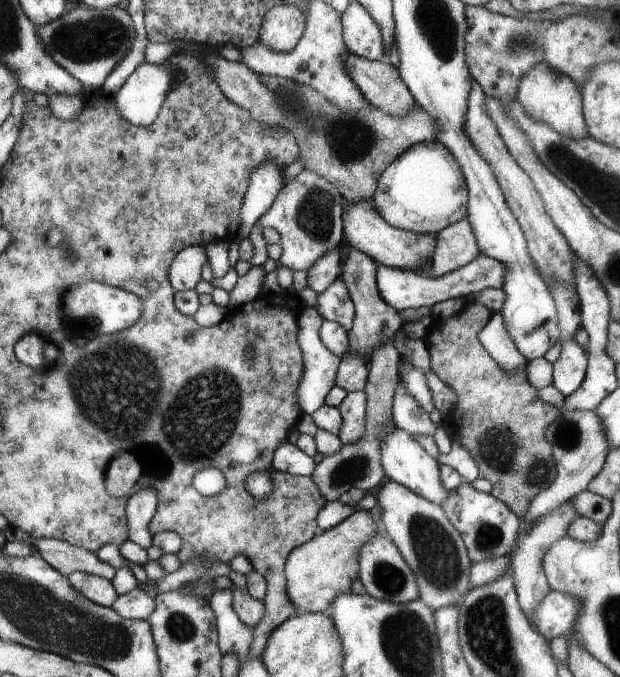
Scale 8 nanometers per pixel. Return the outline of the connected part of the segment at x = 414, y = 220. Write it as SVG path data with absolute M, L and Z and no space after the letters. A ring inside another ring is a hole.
M424 141L407 148L381 172L369 201L386 224L416 234L435 236L438 231L466 216L468 189L457 162L447 148L438 141Z

